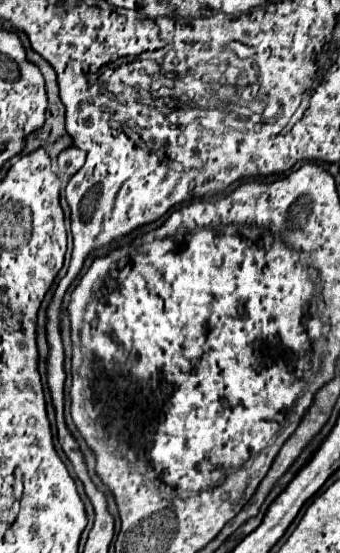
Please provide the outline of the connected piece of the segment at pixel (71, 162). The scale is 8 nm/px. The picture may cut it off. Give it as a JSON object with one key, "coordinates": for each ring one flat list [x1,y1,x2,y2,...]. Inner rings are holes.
{"coordinates":[[69,145,67,149,63,149,57,157,57,167,61,173,65,173,67,177,71,177,73,173,79,171,79,167,83,167,85,163,85,153,81,149,77,149,75,145]]}

